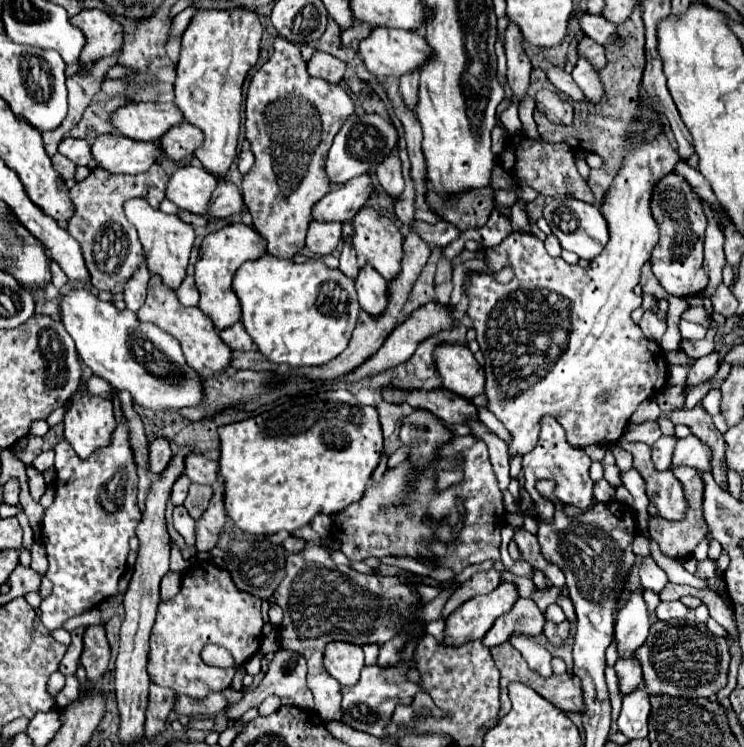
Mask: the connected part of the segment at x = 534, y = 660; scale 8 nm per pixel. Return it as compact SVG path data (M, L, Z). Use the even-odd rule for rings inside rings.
M512 636L508 640L516 650L522 652L522 656L526 658L526 662L530 664L530 668L534 668L538 674L542 676L552 676L552 668L550 668L550 652L546 646L542 646L536 638L524 638L524 636Z

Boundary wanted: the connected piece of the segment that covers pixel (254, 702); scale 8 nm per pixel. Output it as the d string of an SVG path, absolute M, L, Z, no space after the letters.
M284 648L278 650L276 656L274 656L274 660L268 664L268 672L264 674L262 682L260 682L252 692L244 694L240 702L228 706L228 708L226 708L226 718L228 718L228 720L240 720L244 712L248 712L250 708L258 708L258 706L266 700L266 696L272 696L272 694L274 694L274 696L280 696L280 698L282 698L282 696L292 698L298 708L304 708L304 710L312 710L312 708L314 708L312 694L310 694L310 690L306 688L306 660L302 658L302 654L292 652L292 650L284 650Z

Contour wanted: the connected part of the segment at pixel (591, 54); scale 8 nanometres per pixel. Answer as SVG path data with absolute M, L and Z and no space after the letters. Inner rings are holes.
M582 38L578 42L578 56L586 58L596 70L600 70L602 66L606 66L606 56L604 56L604 48L600 44L596 44L592 38Z

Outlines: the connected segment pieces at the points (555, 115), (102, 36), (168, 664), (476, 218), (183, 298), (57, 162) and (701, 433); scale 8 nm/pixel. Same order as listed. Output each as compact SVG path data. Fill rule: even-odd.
M540 90L536 96L538 112L544 112L554 124L572 124L572 106L550 90Z
M98 8L82 10L70 18L86 34L82 62L96 62L114 54L122 46L122 24Z
M194 560L182 574L180 592L170 600L160 600L158 604L146 666L150 680L158 686L172 688L178 696L190 696L194 700L202 700L210 692L222 692L230 688L236 668L260 650L262 626L264 620L260 614L258 598L242 594L234 582L230 582L230 574L214 562ZM164 614L172 616L168 616L164 622L158 622ZM206 644L218 644L226 648L234 656L236 668L216 668L204 664L200 650Z
M428 186L426 202L440 220L450 222L458 230L480 228L488 222L488 216L494 210L494 190L472 190L470 194L462 194L462 198L454 198L454 202L440 202L438 194Z
M192 276L184 278L182 286L176 290L176 296L178 296L178 300L180 300L182 306L198 306L200 296L198 296L198 290L194 286L194 278Z
M56 152L54 156L52 156L52 164L54 164L54 168L56 168L56 172L64 178L64 180L68 180L68 178L74 178L74 172L76 172L76 166L74 166L74 162L70 162L68 158L64 158L60 152Z
M698 406L694 410L674 410L670 414L670 420L674 426L678 424L688 426L690 432L712 450L712 458L710 458L712 476L718 482L718 486L726 490L728 482L726 482L726 468L724 468L724 442L722 442L722 432L716 430L712 418Z

